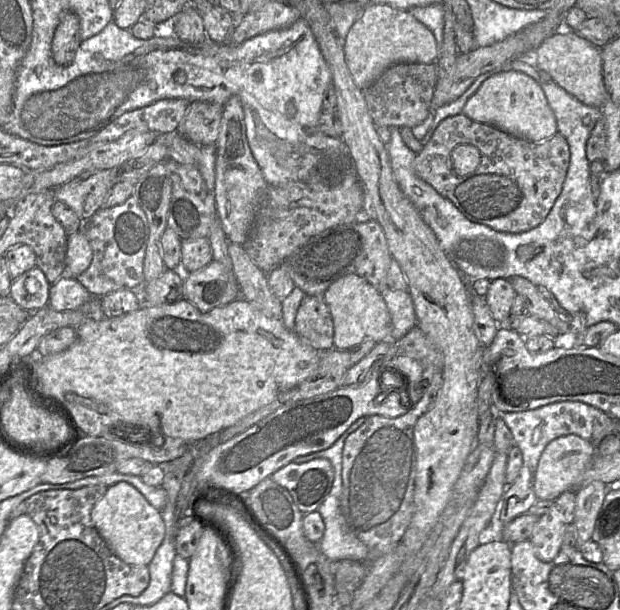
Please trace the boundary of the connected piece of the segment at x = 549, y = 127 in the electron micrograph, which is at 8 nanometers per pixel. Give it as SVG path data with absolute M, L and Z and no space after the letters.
M517 71L500 72L486 79L467 100L462 113L473 121L492 125L514 137L531 142L545 141L557 132L556 117L548 104L542 87L533 78Z

